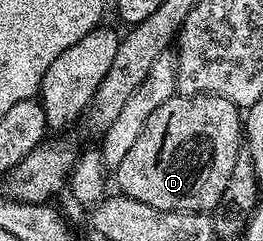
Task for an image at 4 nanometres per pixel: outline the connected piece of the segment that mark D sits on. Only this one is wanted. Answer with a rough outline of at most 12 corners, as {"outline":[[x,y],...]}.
{"outline":[[218,94],[168,98],[116,189],[160,210],[212,212],[242,151]]}

